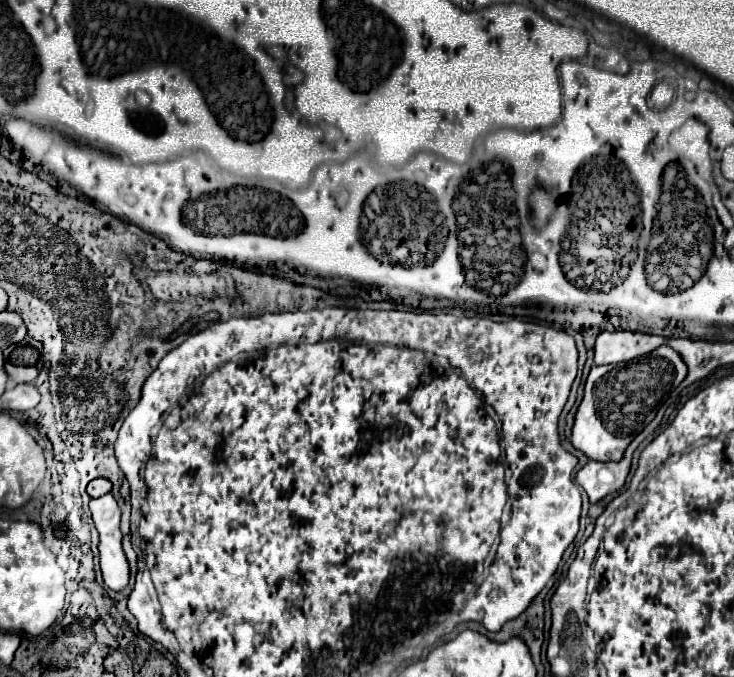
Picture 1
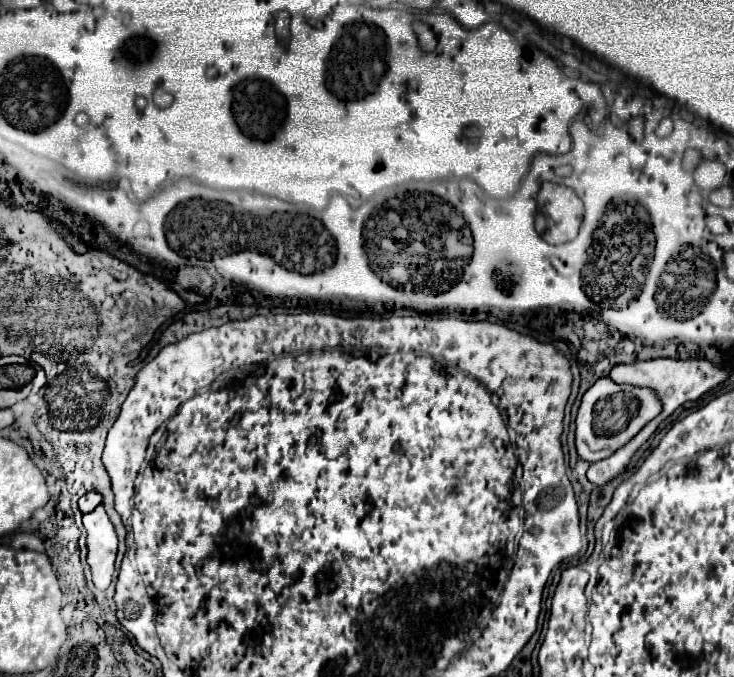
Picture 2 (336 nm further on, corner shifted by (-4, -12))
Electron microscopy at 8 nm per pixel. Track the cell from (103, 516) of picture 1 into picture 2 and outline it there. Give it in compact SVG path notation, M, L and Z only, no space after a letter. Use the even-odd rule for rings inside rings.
M103 504L83 514L83 526L87 530L87 564L93 574L93 584L99 590L107 590L115 572L117 534Z

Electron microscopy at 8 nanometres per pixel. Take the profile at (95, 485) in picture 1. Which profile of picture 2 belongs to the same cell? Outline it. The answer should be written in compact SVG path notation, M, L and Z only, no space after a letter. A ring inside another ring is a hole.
M91 492L91 494L85 494L81 500L79 500L79 510L83 512L83 514L87 514L87 512L91 512L95 506L99 506L101 504L101 496L95 492Z

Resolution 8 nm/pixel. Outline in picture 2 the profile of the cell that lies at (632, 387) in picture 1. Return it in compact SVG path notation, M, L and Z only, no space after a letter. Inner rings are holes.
M599 378L581 398L577 414L577 454L585 462L597 462L625 446L649 420L661 412L661 402L649 388L615 384L611 378Z

